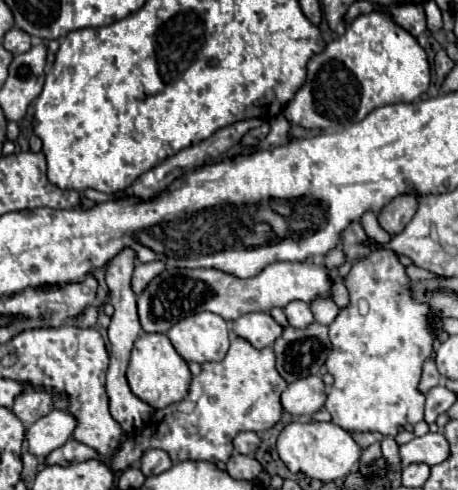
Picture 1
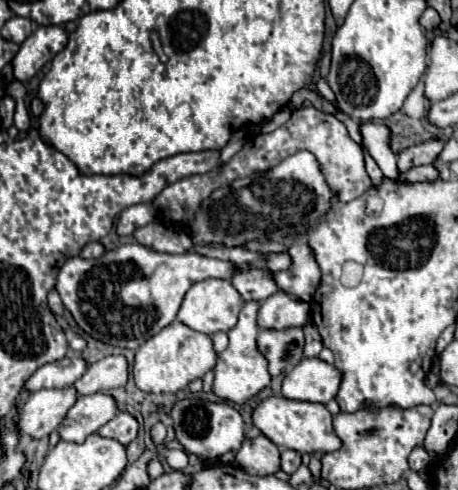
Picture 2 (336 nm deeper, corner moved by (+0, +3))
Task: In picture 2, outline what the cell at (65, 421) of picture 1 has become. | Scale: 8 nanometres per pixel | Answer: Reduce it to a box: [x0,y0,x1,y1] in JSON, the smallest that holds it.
[59,393,117,443]

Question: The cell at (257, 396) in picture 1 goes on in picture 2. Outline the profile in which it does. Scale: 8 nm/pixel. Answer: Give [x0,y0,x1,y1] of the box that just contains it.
[213,301,271,403]

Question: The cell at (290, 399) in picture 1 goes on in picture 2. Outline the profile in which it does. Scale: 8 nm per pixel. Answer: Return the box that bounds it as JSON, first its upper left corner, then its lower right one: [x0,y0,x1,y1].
[283,357,341,405]

